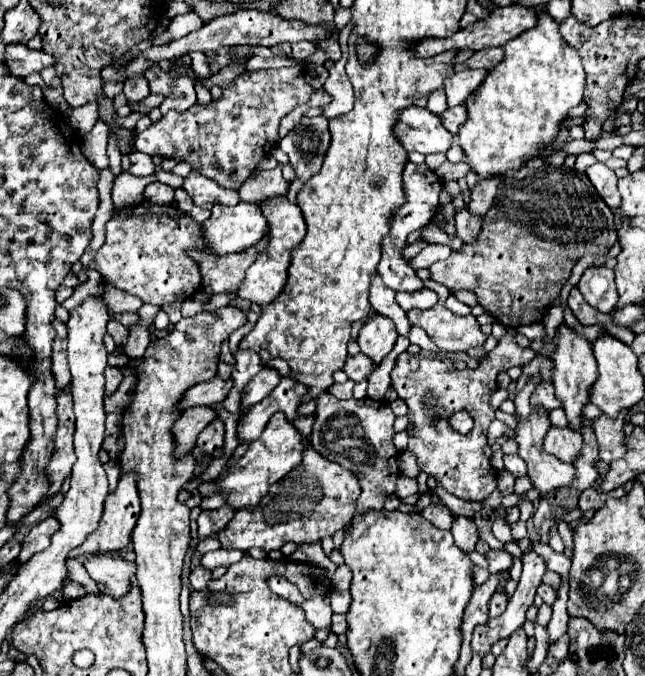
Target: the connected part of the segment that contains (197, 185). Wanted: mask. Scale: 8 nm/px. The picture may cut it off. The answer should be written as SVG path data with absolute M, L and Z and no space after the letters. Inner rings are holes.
M194 170L184 178L182 188L192 196L196 206L208 210L216 203L234 206L240 202L238 191L222 188L220 184L214 184L214 180L206 180L206 176Z

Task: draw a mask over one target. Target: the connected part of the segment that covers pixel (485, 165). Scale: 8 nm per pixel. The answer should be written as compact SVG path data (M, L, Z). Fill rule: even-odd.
M540 14L534 30L506 42L502 48L506 52L504 60L486 76L480 88L468 96L468 120L458 132L458 144L466 154L466 162L480 180L486 180L486 176L504 176L508 170L518 170L528 160L540 156L542 148L548 148L558 138L560 124L568 118L568 110L584 100L586 76L580 58L574 48L566 46L558 32L558 24L548 14Z

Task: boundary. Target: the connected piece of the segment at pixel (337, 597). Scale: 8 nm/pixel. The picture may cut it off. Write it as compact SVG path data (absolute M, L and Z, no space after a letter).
M332 592L330 594L330 606L332 606L332 612L348 612L350 594L348 592Z

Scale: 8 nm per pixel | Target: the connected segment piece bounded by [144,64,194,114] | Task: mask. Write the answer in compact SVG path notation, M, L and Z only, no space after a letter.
M154 64L144 76L152 94L164 96L164 102L160 104L162 114L168 110L182 112L194 106L194 80L190 76L168 76L168 72L164 72L159 64Z

